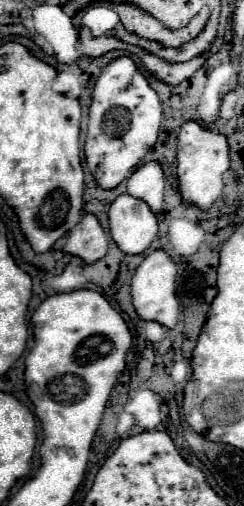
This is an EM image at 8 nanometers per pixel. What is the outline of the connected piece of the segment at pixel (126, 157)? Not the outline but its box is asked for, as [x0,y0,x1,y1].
[84,57,162,189]

